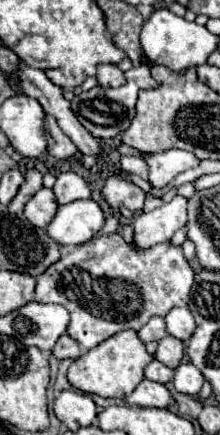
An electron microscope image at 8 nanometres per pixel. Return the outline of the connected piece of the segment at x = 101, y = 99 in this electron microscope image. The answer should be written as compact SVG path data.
M149 65L133 67L133 69L125 71L125 77L127 77L127 83L117 87L117 89L103 89L103 87L97 85L91 91L75 95L71 99L71 111L79 117L81 125L95 139L111 139L111 137L123 133L129 127L129 123L131 123L131 119L135 115L135 103L137 103L139 89L153 89L153 87L157 87L157 81L151 77Z

